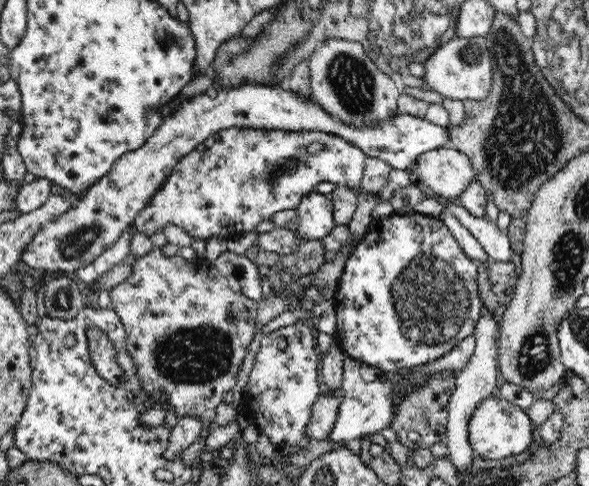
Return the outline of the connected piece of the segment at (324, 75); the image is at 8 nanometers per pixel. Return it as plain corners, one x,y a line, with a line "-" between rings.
327,39
307,58
307,65
311,97
337,120
357,127
373,127
398,114
400,90
389,75
373,64
361,43

